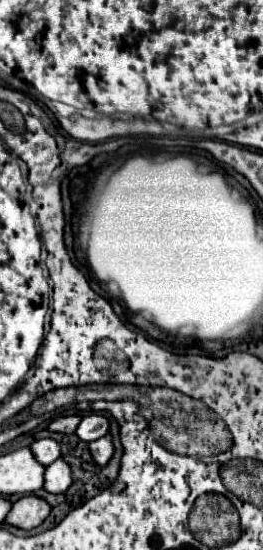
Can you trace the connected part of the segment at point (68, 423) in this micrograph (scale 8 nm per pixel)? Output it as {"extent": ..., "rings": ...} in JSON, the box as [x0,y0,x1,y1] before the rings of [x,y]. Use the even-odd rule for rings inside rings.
{"extent":[48,415,80,433],"rings":[[[80,415],[56,417],[56,419],[50,421],[48,431],[54,431],[54,433],[74,433],[74,429],[78,427],[78,421],[80,421]]]}

